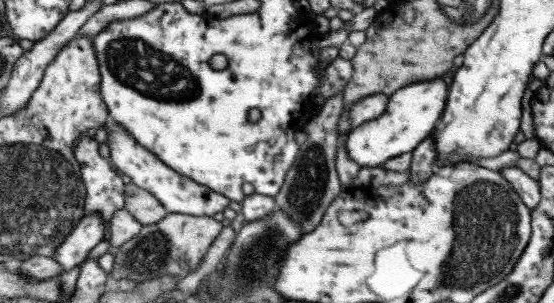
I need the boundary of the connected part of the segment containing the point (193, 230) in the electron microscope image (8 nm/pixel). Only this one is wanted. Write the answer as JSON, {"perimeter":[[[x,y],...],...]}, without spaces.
{"perimeter":[[[168,213],[158,223],[142,226],[136,237],[132,237],[118,248],[111,270],[112,277],[116,281],[128,279],[136,283],[166,275],[169,275],[169,278],[185,278],[190,272],[198,269],[222,227],[222,222],[213,217]]]}

